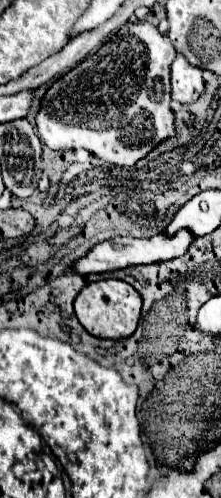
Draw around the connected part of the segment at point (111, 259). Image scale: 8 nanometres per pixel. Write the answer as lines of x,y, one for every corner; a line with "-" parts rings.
178,230
172,238
166,238
164,232
160,232
158,236
152,236
148,240
136,240
136,238
112,238
106,240
98,246
94,246
84,258
80,258
72,272
76,274
92,274
92,272
112,272
112,270
120,270
120,268
128,268
128,266
138,266
138,264
154,264
160,260
172,260
182,256
188,250
188,244
192,244
194,236
190,230

